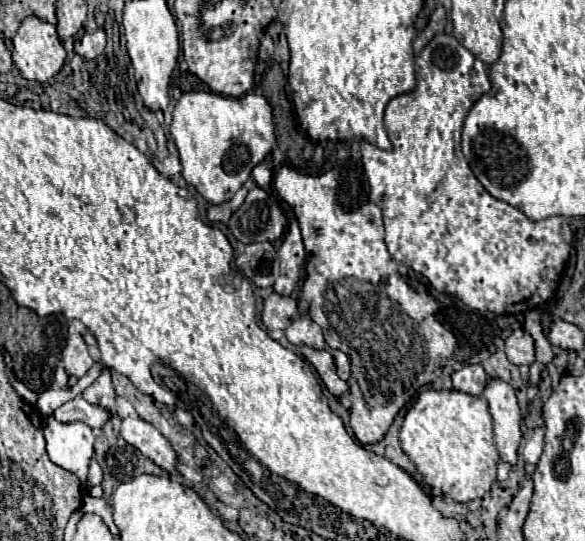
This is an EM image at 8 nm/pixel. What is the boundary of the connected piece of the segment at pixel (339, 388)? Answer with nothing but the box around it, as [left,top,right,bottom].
[300,346,348,396]

